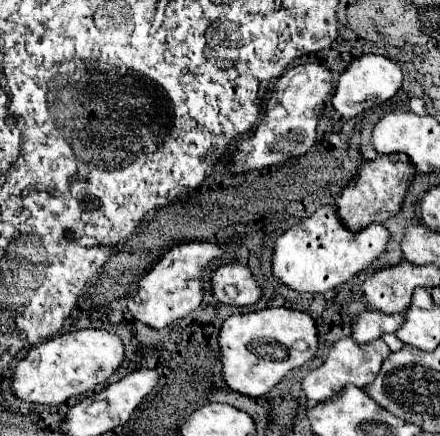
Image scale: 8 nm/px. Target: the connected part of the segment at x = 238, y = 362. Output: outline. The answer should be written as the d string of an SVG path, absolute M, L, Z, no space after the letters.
M263 308L247 314L229 316L223 322L219 344L223 352L223 378L229 388L247 396L263 396L281 378L309 362L319 344L319 330L315 318L305 312L289 308Z

